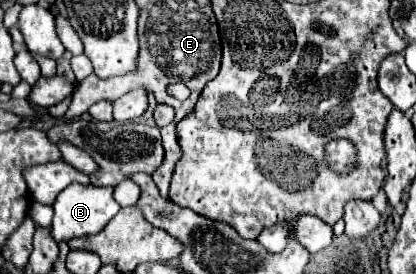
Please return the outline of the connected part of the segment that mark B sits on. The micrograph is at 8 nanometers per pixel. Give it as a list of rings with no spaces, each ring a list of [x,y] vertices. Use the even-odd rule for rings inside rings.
[[[72,182],[70,186],[66,186],[56,196],[52,206],[54,208],[54,222],[52,222],[54,240],[68,242],[68,238],[98,234],[98,230],[102,230],[102,226],[106,226],[106,222],[120,212],[120,204],[114,200],[112,192],[114,192],[112,186],[94,186],[94,184],[78,184],[78,182]]]

